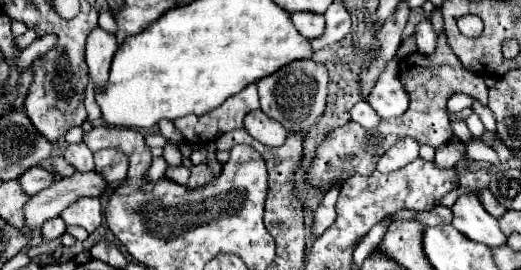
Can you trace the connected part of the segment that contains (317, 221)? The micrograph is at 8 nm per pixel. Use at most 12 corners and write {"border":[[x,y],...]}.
{"border":[[340,184],[332,186],[318,204],[312,236],[320,238],[334,224],[334,204]]}

